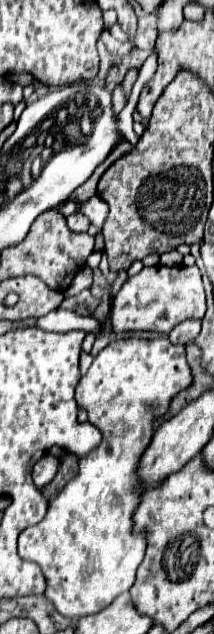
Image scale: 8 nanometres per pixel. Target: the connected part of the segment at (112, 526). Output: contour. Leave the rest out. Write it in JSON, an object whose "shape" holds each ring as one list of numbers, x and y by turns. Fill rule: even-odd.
{"shape":[[165,336,157,340,123,338,107,344,93,360,89,372,79,380,75,390,75,400,87,410,89,422,103,432,103,442,89,452,79,462,79,474,57,494,49,504,45,518,25,528,19,534,19,556,23,560,39,564,47,578,45,596,51,604,67,618,81,618,87,614,101,612,119,594,127,592,135,582,135,572,145,556,145,538,133,536,131,516,139,504,139,486,135,478,135,468,139,456,147,448,153,436,151,420,167,412,169,400,193,382,191,368,185,360,185,346,171,344]]}

